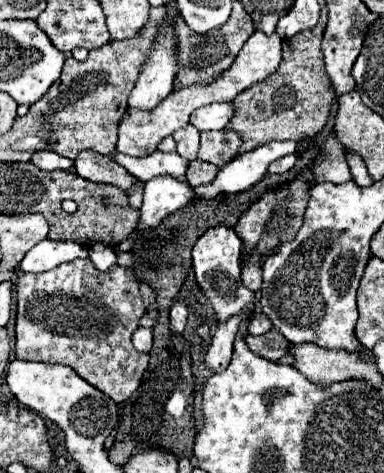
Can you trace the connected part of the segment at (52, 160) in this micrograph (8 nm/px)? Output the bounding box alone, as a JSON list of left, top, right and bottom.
[31,150,72,172]

